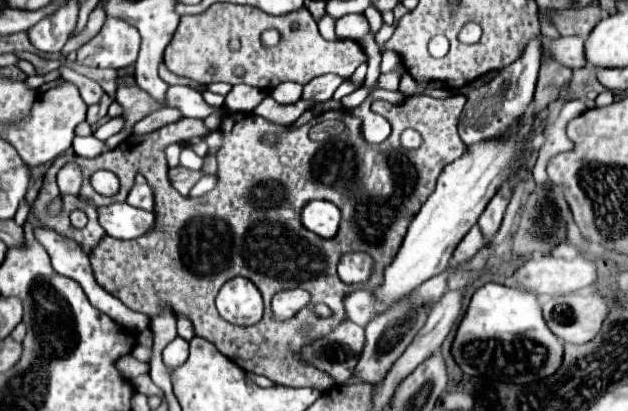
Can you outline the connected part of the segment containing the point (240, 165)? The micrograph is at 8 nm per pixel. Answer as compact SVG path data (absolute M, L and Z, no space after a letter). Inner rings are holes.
M453 94L446 99L418 95L418 99L406 99L402 105L374 101L372 111L386 117L392 125L390 137L378 145L372 145L362 137L362 119L342 109L328 111L296 131L274 127L252 113L228 113L222 119L224 145L218 153L218 185L212 193L196 199L182 197L167 177L161 178L168 176L169 167L164 153L168 145L186 145L190 139L206 137L210 133L200 119L180 119L142 137L130 135L130 139L96 159L84 159L72 153L60 155L44 177L44 187L34 203L36 215L46 227L56 229L63 237L76 239L86 253L92 251L96 281L132 311L156 317L164 307L170 307L174 315L190 319L194 333L214 343L220 353L224 353L240 369L264 375L276 385L314 387L324 393L334 387L336 381L330 375L324 375L324 371L316 371L316 367L300 363L296 355L300 355L300 347L304 347L306 339L320 339L320 335L328 335L332 327L338 327L346 319L346 295L358 289L374 291L380 287L384 269L396 257L410 221L432 195L440 171L466 151L466 145L458 137L456 129L465 103L466 97L462 94ZM322 119L344 119L346 129L336 137L336 143L334 139L322 143L310 141L310 127ZM408 127L422 135L422 145L418 149L404 149L400 145L400 135ZM270 131L282 135L282 139L274 145L260 141L260 137ZM68 161L78 163L84 173L84 183L80 195L76 197L60 195L56 185L56 173ZM102 169L112 171L118 177L120 189L116 195L104 197L90 185L90 175ZM137 174L144 175L153 189L156 225L152 225L148 235L132 241L118 241L108 235L104 237L104 231L98 225L97 208L125 202ZM56 197L62 200L62 211L52 216L48 206ZM312 199L326 199L342 211L340 233L336 233L334 239L322 239L300 223L300 209ZM75 209L87 214L88 225L82 229L73 227L70 222L70 213ZM348 251L366 251L374 257L374 273L362 285L344 285L336 275L336 263L340 255ZM238 275L258 285L264 297L264 317L252 327L222 327L226 323L222 323L218 311L214 311L214 299L220 287ZM294 287L306 289L312 295L312 311L302 309L292 319L278 321L272 315L270 299L274 293ZM318 303L328 305L332 309L332 317L316 317L314 305ZM302 325L312 327L310 335L302 335Z

